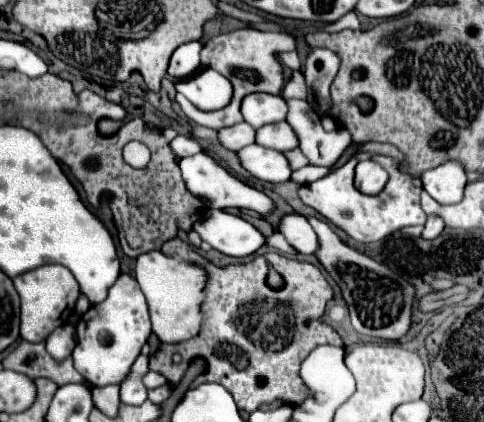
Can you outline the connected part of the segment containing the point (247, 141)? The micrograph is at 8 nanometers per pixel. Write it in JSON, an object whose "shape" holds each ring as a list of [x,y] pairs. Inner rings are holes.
{"shape":[[[238,123],[232,127],[224,127],[218,131],[220,143],[230,151],[240,151],[246,145],[252,145],[256,141],[256,129],[248,123]]]}

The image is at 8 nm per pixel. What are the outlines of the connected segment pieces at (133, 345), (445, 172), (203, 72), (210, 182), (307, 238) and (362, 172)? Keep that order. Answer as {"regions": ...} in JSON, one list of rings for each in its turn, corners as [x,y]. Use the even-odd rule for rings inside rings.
{"regions":[[[[122,273],[118,281],[110,287],[108,297],[102,303],[92,305],[82,315],[76,329],[78,329],[78,343],[72,351],[74,367],[84,375],[86,381],[90,381],[96,387],[120,383],[124,375],[128,375],[132,363],[140,355],[142,345],[148,341],[152,333],[146,297],[140,291],[138,281],[132,275]]],[[[456,161],[442,163],[436,169],[428,169],[420,175],[426,193],[436,199],[440,205],[458,203],[466,187],[466,171]]],[[[200,69],[192,77],[176,81],[174,87],[202,111],[224,109],[232,99],[232,83],[214,69]]],[[[198,153],[198,155],[192,155],[192,157],[180,159],[180,169],[182,169],[182,177],[184,177],[184,183],[186,183],[188,191],[194,193],[194,195],[198,195],[198,197],[208,199],[214,209],[230,209],[230,207],[252,209],[252,211],[256,211],[260,215],[270,215],[270,213],[276,211],[274,201],[266,193],[262,193],[262,191],[258,191],[258,189],[242,183],[240,179],[236,179],[234,175],[230,175],[222,165],[218,165],[206,153]]],[[[290,213],[290,215],[284,215],[278,223],[278,231],[288,239],[288,243],[298,251],[298,253],[304,253],[304,255],[312,255],[320,249],[320,243],[318,243],[318,237],[314,233],[314,229],[310,227],[310,223],[298,215],[298,213]]],[[[362,159],[356,165],[356,187],[366,195],[378,195],[388,181],[388,173],[382,169],[380,163],[372,159]]]]}

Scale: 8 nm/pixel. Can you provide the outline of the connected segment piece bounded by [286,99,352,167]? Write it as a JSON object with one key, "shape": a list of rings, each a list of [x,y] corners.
{"shape":[[[289,99],[286,121],[292,125],[300,139],[300,149],[312,165],[334,167],[342,153],[352,145],[352,135],[338,127],[328,133],[321,125],[320,116],[306,100]]]}

